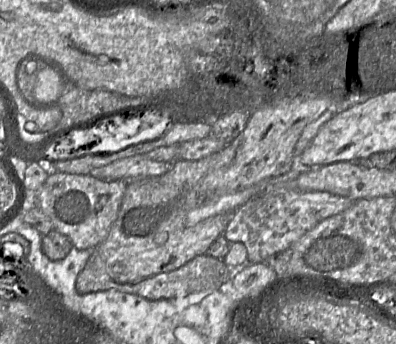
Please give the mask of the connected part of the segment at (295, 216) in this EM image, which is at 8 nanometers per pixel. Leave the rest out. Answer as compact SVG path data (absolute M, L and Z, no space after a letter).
M292 174L279 175L265 182L265 190L252 197L244 205L231 213L223 236L230 242L241 242L247 249L247 260L250 263L264 262L271 255L289 248L294 242L299 240L306 232L314 228L322 220L339 214L348 209L354 201L349 198L335 195L326 191L300 191L286 188L286 180L292 178Z

